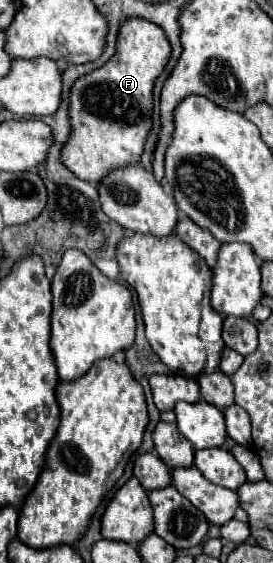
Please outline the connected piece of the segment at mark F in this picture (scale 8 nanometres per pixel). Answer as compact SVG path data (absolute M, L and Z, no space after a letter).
M140 17L120 25L116 53L98 69L82 75L70 87L70 135L60 151L60 161L80 179L98 183L110 167L138 163L152 127L152 87L170 57L164 31Z

